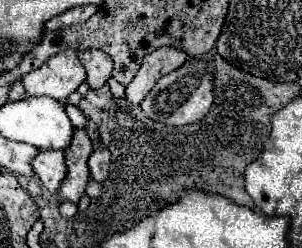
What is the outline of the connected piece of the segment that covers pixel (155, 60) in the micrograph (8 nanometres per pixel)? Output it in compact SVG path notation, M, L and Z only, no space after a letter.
M162 46L144 56L142 68L138 70L136 78L126 86L126 98L132 104L140 104L144 96L154 88L160 76L166 76L174 68L180 68L188 60L188 54L174 46Z

